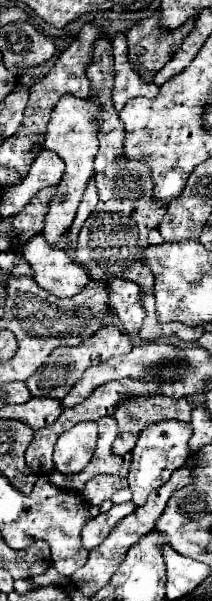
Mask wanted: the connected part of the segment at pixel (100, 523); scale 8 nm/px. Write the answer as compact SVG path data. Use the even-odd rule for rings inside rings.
M128 501L128 503L114 505L110 511L98 513L98 517L90 519L84 525L84 529L82 529L82 543L84 543L84 547L90 551L92 547L100 545L108 537L108 533L116 527L116 521L124 519L126 515L132 515L134 509L136 509L136 505L132 501Z

